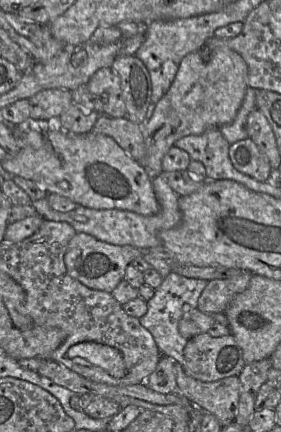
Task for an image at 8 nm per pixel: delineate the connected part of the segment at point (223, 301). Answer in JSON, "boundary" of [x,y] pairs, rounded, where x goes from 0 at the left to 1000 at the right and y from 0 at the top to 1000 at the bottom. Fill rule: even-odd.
{"boundary":[[[868,627],[833,641],[740,650],[705,692],[701,715],[733,727],[797,725],[826,692],[883,667],[897,637]]]}

